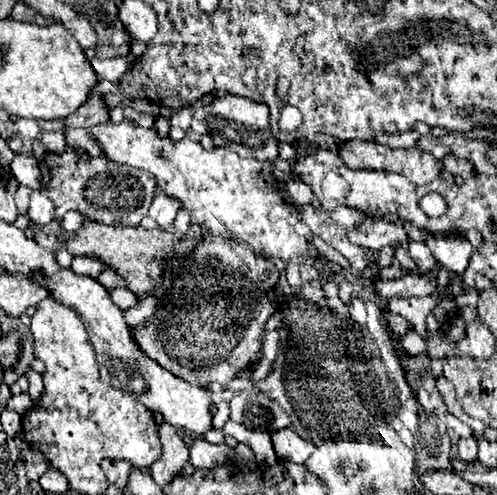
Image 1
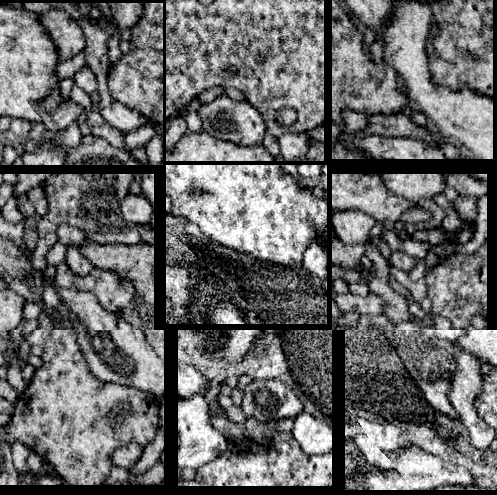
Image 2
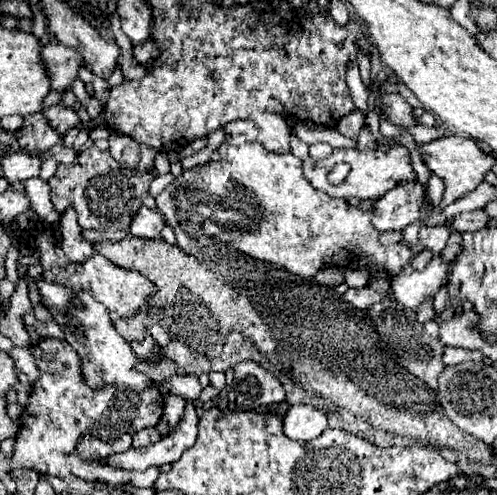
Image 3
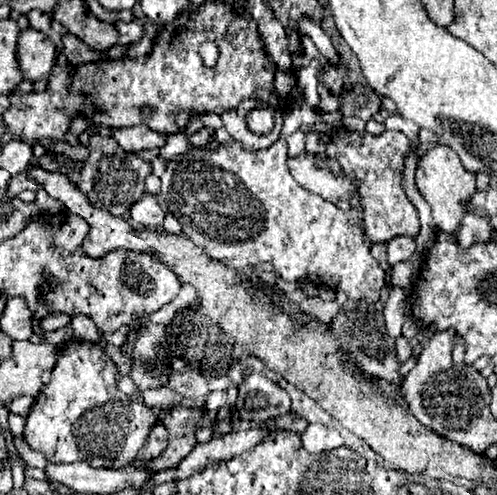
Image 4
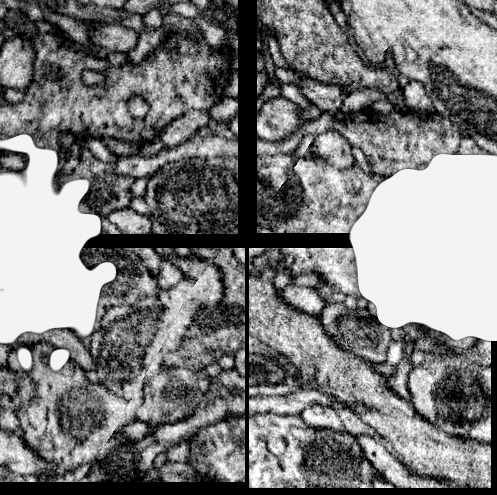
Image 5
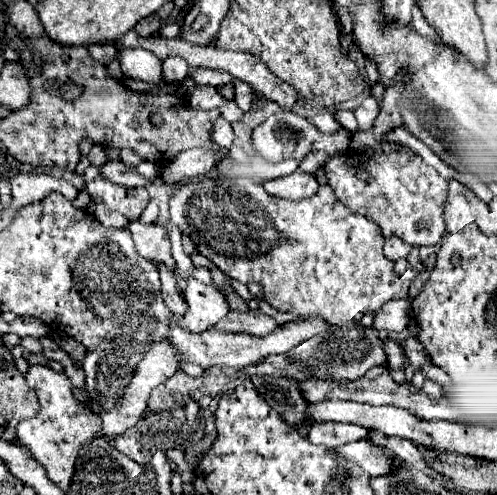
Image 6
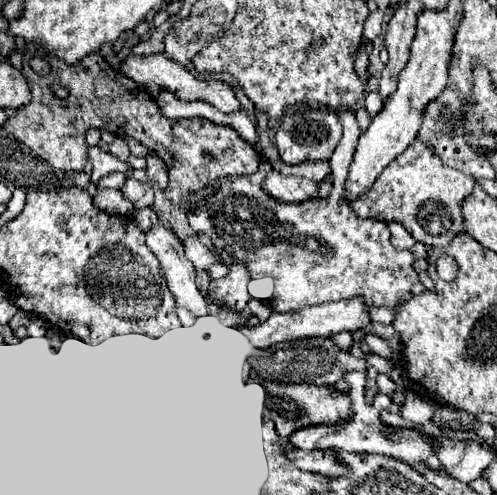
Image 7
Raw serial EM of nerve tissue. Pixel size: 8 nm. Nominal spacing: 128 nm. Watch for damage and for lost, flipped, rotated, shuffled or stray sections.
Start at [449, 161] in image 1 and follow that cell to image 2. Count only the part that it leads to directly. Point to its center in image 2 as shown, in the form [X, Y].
[466, 186]

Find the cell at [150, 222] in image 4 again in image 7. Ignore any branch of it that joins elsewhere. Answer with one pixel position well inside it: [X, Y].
[180, 273]

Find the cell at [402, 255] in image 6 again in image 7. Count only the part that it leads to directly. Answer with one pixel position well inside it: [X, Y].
[400, 236]

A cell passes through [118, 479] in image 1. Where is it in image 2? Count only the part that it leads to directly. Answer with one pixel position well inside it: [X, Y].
[127, 457]

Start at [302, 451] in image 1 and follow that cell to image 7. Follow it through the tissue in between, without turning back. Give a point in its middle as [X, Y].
[368, 434]

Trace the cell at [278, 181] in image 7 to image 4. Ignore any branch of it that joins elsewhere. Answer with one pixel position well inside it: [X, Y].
[308, 172]

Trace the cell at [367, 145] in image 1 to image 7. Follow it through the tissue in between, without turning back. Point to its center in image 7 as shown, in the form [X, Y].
[485, 222]

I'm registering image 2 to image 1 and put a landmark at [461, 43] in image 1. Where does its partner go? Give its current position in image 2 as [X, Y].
[456, 37]

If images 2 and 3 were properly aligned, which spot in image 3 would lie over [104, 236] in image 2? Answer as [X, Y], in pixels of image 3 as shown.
[97, 227]

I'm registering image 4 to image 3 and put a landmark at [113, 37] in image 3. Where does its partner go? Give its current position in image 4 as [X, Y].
[103, 14]

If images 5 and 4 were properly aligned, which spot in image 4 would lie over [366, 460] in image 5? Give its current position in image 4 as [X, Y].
[373, 482]

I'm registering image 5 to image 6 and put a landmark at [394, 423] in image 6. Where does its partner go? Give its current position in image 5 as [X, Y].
[384, 417]

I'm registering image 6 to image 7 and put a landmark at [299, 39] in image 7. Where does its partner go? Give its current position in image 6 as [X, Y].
[283, 59]

